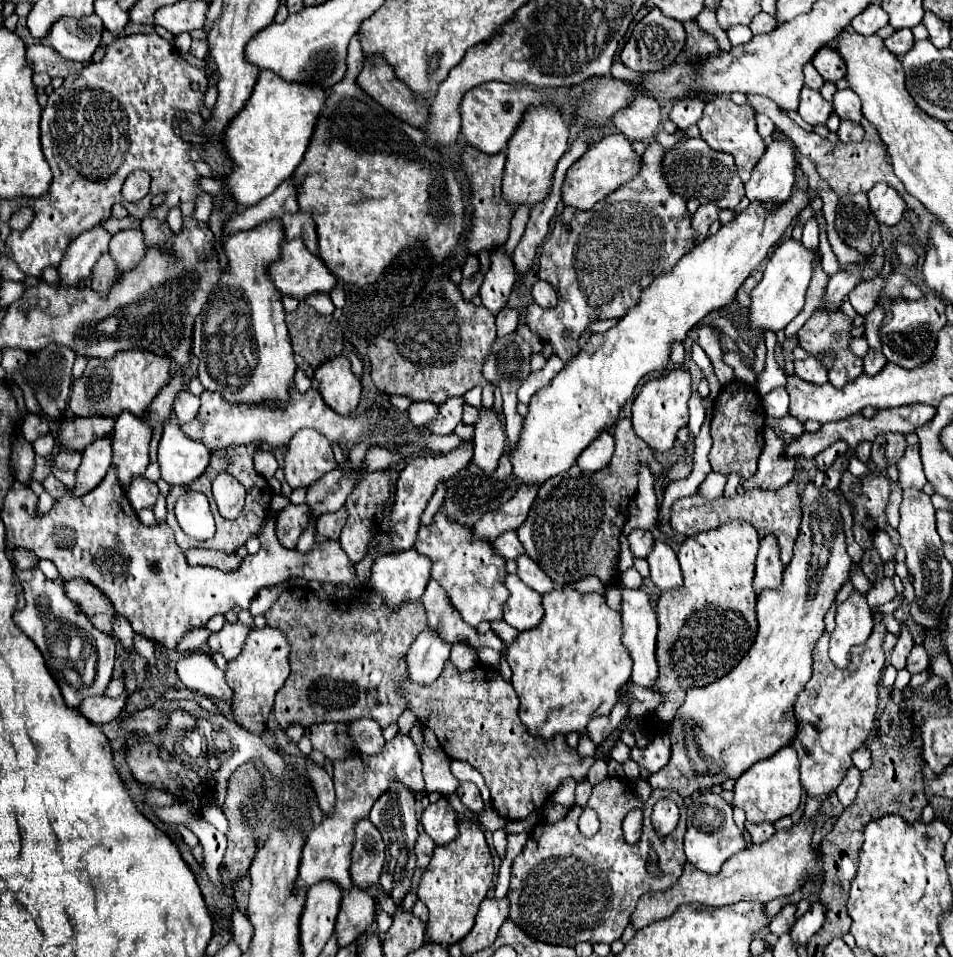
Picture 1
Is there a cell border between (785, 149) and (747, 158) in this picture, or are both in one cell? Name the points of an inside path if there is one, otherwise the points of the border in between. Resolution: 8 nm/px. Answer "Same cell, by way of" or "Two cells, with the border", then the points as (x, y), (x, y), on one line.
Two cells, with the border (744, 183), (747, 183), (750, 180), (751, 172), (755, 169), (755, 166), (757, 165), (759, 158), (765, 153), (766, 146)

